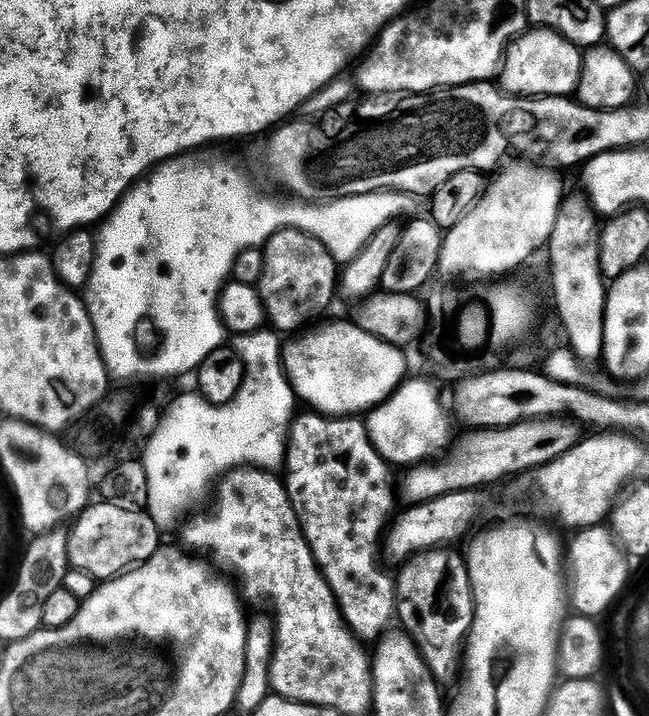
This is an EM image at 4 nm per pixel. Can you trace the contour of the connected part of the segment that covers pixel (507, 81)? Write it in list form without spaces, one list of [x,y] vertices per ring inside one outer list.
[[[528,30],[521,36],[524,36],[521,40],[513,39],[504,53],[504,62],[498,77],[499,87],[510,96],[571,97],[580,87],[580,71],[584,65],[581,49],[557,32]]]

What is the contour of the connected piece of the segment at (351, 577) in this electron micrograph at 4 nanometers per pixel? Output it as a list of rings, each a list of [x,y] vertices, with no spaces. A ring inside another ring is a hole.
[[[299,413],[289,429],[288,480],[284,484],[288,498],[298,508],[300,518],[307,526],[308,542],[315,559],[326,567],[328,577],[333,581],[334,593],[351,627],[358,632],[378,630],[382,626],[381,616],[392,608],[391,602],[386,600],[386,576],[376,564],[375,553],[364,556],[368,550],[360,540],[356,540],[356,536],[367,535],[364,524],[356,520],[356,516],[363,515],[360,504],[364,504],[364,496],[368,496],[368,500],[379,496],[378,488],[364,488],[372,464],[364,464],[356,448],[348,448],[348,444],[336,440],[340,432],[332,432],[332,428],[336,428],[335,417],[309,413]],[[351,524],[360,524],[360,528],[351,528]]]

